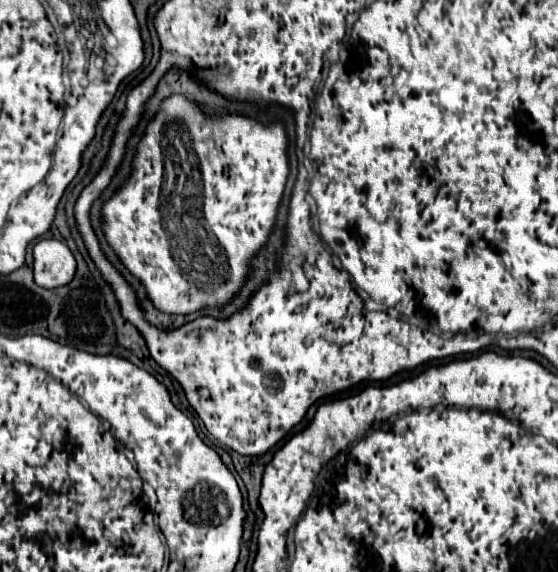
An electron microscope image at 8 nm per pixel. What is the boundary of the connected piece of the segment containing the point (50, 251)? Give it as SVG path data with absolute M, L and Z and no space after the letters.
M40 240L34 246L34 280L42 288L66 286L76 274L76 260L60 240Z

